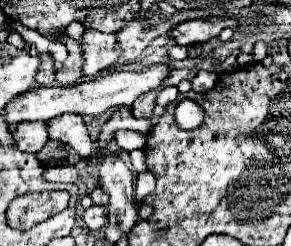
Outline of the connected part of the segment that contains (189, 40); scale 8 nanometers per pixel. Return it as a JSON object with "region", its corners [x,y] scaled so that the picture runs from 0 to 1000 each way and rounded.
{"region":[[[729,65],[708,81],[646,81],[612,98],[584,146],[612,187],[660,187],[660,179],[694,179],[729,154],[749,150],[773,114],[818,122],[825,98],[804,73]]]}

